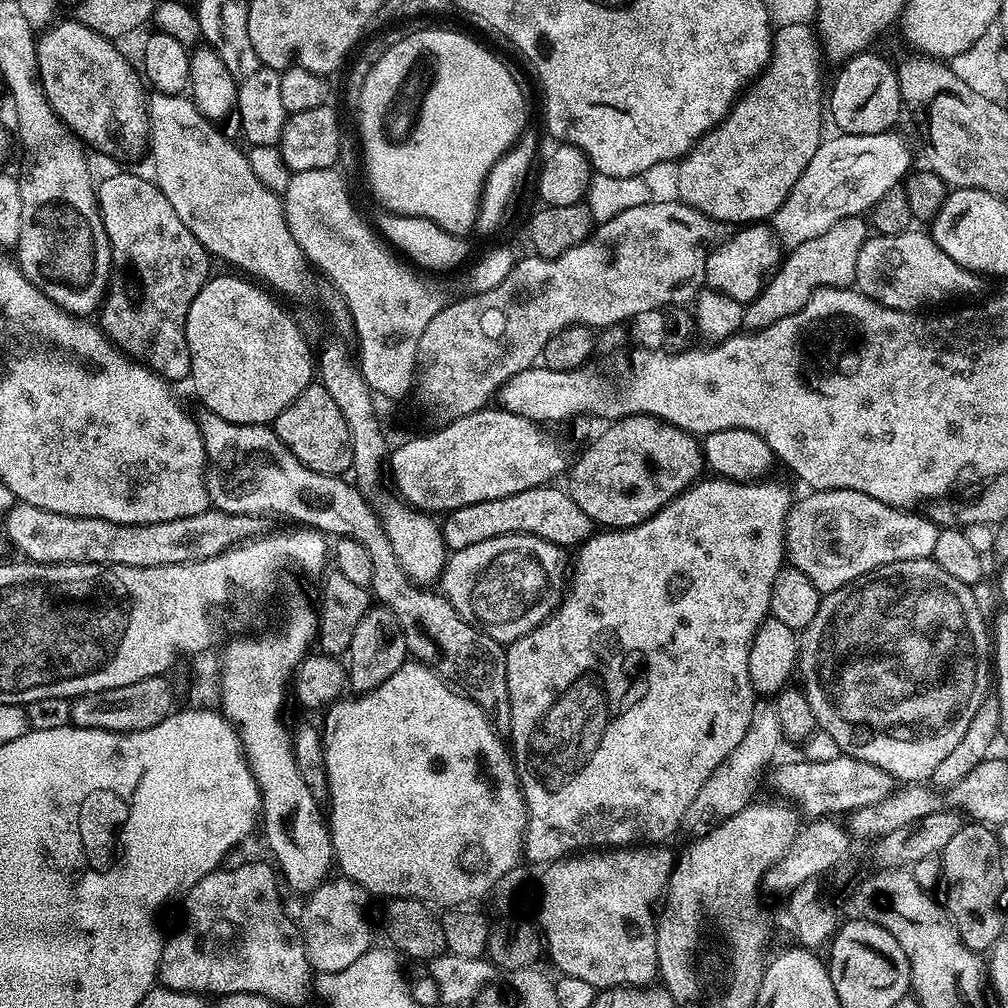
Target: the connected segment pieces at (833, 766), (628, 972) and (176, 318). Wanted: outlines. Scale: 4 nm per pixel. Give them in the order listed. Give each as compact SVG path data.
M835 755L829 760L800 760L797 764L786 765L780 772L781 786L796 795L795 803L801 809L804 807L809 817L828 818L840 814L836 812L852 814L857 808L874 806L892 795L894 779L886 770L853 756Z
M668 846L588 850L554 860L543 869L544 877L538 880L538 927L557 973L582 978L597 990L643 989L657 979L654 909L665 895L674 867L674 852L672 856L664 847Z
M116 172L113 176L106 177L101 184L99 181L96 188L96 203L100 209L100 217L104 223L106 238L112 251L112 271L108 277L108 289L98 309L98 323L104 329L104 335L121 352L131 356L139 364L145 364L151 372L157 372L165 380L169 382L177 382L176 380L187 381L192 374L192 363L190 362L190 350L186 342L186 314L190 310L190 302L194 302L194 298L198 298L198 290L202 290L202 286L210 278L210 271L208 272L210 253L204 249L202 242L198 242L198 238L194 238L194 234L190 234L190 230L186 230L185 224L182 223L182 218L178 218L178 214L174 211L174 206L170 206L170 201L166 198L166 194L162 194L159 186L149 177L147 180L146 177L135 176L132 172Z

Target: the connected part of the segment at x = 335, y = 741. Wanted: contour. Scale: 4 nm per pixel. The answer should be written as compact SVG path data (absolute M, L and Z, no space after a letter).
M407 662L400 669L394 671L394 674L387 678L386 682L382 682L376 689L369 692L359 694L348 694L339 700L329 704L326 711L323 713L324 724L322 723L322 735L324 738L324 761L326 762L326 774L328 775L328 794L326 797L327 803L332 803L332 809L327 809L326 819L329 829L332 834L332 849L334 851L334 860L347 879L358 882L358 886L362 886L373 897L388 896L387 898L411 898L413 900L423 900L440 904L439 906L455 906L457 904L471 904L479 901L479 896L484 896L493 891L498 882L498 878L502 878L502 874L506 874L506 870L517 867L521 863L522 853L524 851L524 830L528 826L528 810L524 806L524 792L520 788L520 776L516 772L516 761L510 751L509 745L504 740L501 733L498 731L495 723L490 719L487 712L483 712L477 704L464 695L463 692L457 690L449 681L445 680L440 675L435 667L429 666L423 662Z

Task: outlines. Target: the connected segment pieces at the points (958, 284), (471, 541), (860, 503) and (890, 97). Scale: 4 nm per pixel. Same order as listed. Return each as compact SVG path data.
M909 230L897 236L869 235L858 250L855 287L882 306L914 312L923 304L940 304L951 296L972 296L980 288L981 277L954 262L932 241L927 231Z
M545 486L522 490L506 498L490 498L486 502L474 502L447 513L442 520L444 547L449 553L466 550L486 538L499 536L537 536L556 544L561 550L572 550L593 535L592 519L574 502L563 487Z
M845 488L807 494L788 512L785 553L789 563L808 576L821 594L838 590L890 562L927 560L933 554L940 528L921 513L910 514Z
M865 50L843 61L836 81L831 81L830 95L826 100L826 108L830 120L837 124L841 133L850 136L866 134L882 134L893 127L892 124L902 113L900 99L900 80L896 76L893 61L883 60L875 56L872 50Z

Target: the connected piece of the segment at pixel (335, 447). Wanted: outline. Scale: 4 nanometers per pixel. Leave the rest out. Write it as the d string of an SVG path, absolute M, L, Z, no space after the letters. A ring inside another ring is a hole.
M313 382L308 385L274 422L276 437L286 445L296 457L310 470L318 470L322 474L344 476L352 466L352 447L350 446L350 430L346 426L346 418L342 418L342 410L338 410L334 398L326 394L323 384Z

